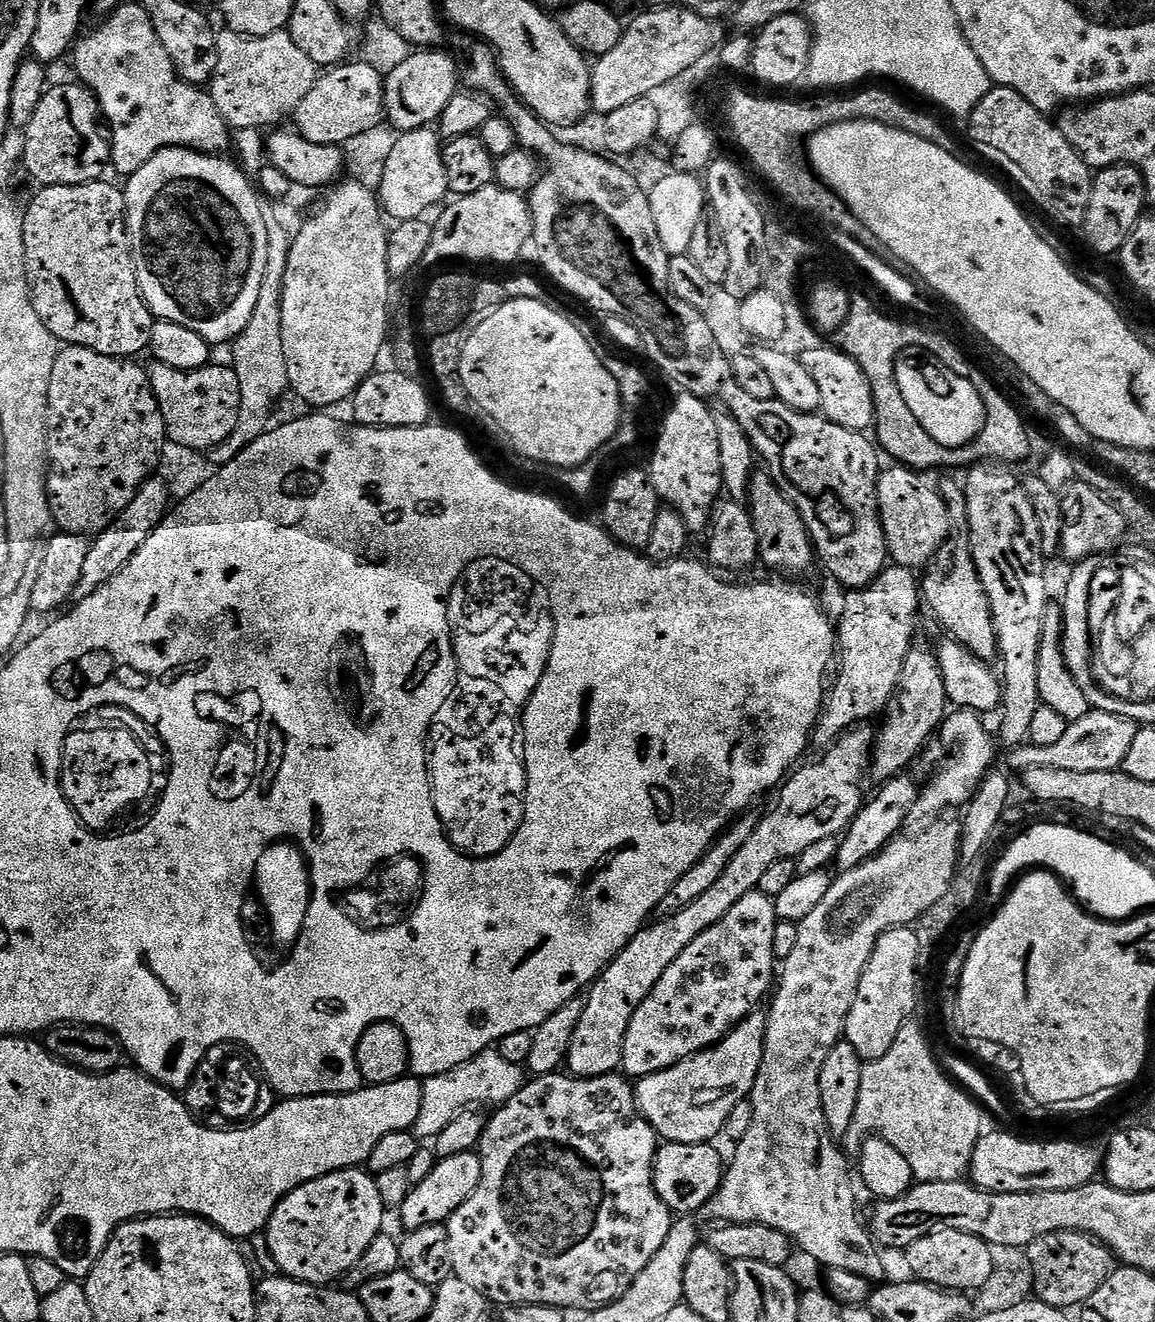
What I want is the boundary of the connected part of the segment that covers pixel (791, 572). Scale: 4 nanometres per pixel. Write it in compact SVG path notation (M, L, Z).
M760 470L753 475L746 507L752 515L754 530L758 534L762 564L773 568L776 574L783 574L788 578L796 578L792 576L800 576L811 570L812 560L814 564L814 549L806 530L806 522L802 522L802 514L798 514L798 510L794 510L794 506L786 502L782 490L778 490L767 471Z

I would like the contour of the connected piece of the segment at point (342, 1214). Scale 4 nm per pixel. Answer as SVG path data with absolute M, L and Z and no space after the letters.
M359 1167L331 1172L298 1186L290 1194L286 1194L282 1202L278 1202L266 1229L268 1252L272 1255L273 1262L280 1267L277 1269L291 1280L328 1286L343 1278L354 1266L354 1262L358 1262L358 1258L366 1254L370 1242L374 1242L374 1238L385 1227L384 1216L386 1209L378 1194L375 1175Z

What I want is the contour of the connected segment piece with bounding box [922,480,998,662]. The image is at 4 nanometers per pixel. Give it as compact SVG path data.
M948 480L938 488L940 497L948 511L948 523L952 529L943 547L936 554L935 560L922 574L922 600L936 620L945 628L951 639L960 643L985 662L997 659L996 635L990 610L990 598L986 598L986 586L982 586L982 578L978 574L978 566L972 557L972 544L965 531L968 526L968 507L966 494L959 483Z

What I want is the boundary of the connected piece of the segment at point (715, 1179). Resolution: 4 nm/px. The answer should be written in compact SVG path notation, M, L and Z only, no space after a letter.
M661 1143L652 1164L652 1177L658 1198L666 1202L673 1214L696 1214L704 1209L710 1198L720 1189L726 1171L725 1157L720 1157L715 1143L670 1144Z

